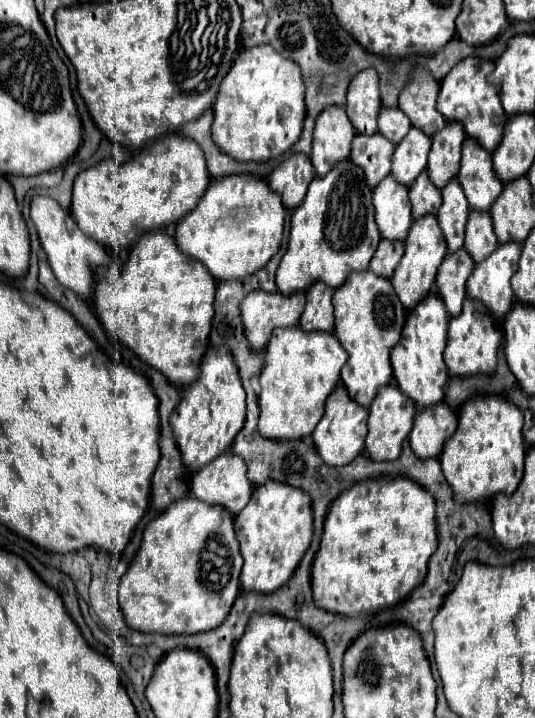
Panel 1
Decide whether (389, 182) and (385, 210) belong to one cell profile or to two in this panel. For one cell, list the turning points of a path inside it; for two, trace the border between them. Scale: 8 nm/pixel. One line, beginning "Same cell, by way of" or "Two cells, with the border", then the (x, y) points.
Same cell, by way of (387, 196)

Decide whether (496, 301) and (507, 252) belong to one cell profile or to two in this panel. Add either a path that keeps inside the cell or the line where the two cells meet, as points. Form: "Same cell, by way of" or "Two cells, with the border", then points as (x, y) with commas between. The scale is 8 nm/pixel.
Same cell, by way of (490, 268), (500, 254)

